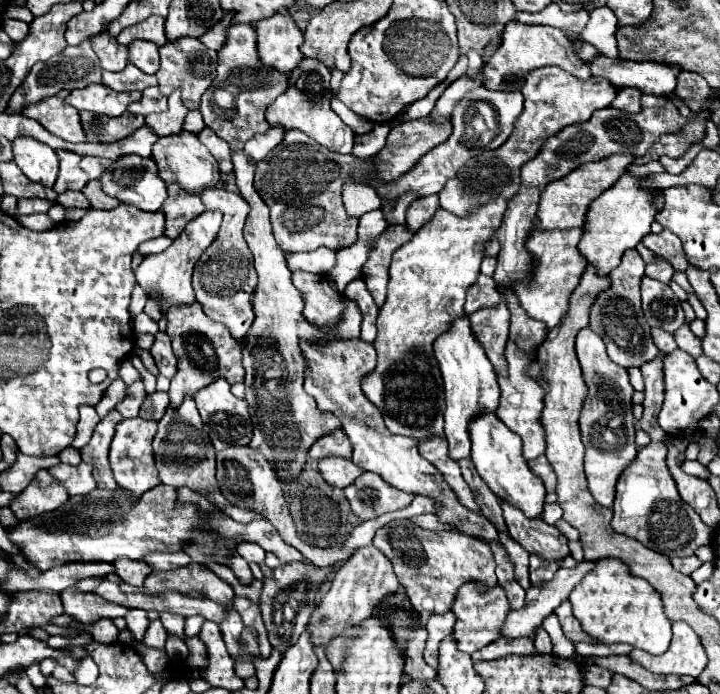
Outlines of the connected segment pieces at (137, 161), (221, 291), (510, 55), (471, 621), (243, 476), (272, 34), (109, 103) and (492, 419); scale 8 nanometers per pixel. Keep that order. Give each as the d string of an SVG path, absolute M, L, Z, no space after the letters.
M123 156L119 160L115 160L99 178L103 184L103 190L117 198L119 202L125 204L135 204L139 210L145 212L159 212L165 198L167 198L167 186L165 182L159 178L157 174L157 166L151 158L141 158L141 156Z
M223 188L203 190L201 202L205 204L207 210L219 210L223 214L223 224L215 242L205 250L205 254L199 258L195 266L195 272L193 272L195 296L211 320L223 322L229 328L231 336L241 340L253 322L251 294L257 286L257 272L253 268L253 256L243 238L243 226L249 214L249 206L239 194L223 190Z
M511 20L505 26L501 48L491 56L491 60L483 68L483 74L485 74L483 86L489 90L505 90L505 92L521 90L523 82L525 82L525 74L529 70L541 68L541 66L559 66L559 68L571 72L573 76L577 76L581 80L591 76L587 62L577 56L573 42L565 36L563 30L551 28L551 26L521 24L517 20Z
M473 582L461 586L457 590L455 602L451 604L451 612L457 618L453 632L455 632L455 642L457 642L459 650L467 652L467 654L473 654L475 650L481 650L483 646L497 640L501 636L499 630L501 630L501 624L507 616L507 610L509 610L509 602L507 602L505 590L501 586L489 588L485 592L479 592Z
M217 454L217 480L219 480L219 486L221 486L221 494L233 504L233 506L239 506L239 508L245 508L245 510L251 510L251 512L257 512L261 514L265 520L269 520L275 530L279 532L279 536L293 548L297 548L311 564L315 566L333 566L333 564L341 564L343 560L349 558L349 554L359 548L359 546L365 546L373 540L375 536L375 530L383 528L387 522L391 520L397 520L397 518L413 518L417 514L423 514L423 512L437 512L433 500L429 498L423 498L423 496L415 496L415 500L399 510L399 512L389 512L389 514L383 514L383 516L377 516L373 520L367 520L359 526L355 526L353 534L343 542L343 548L325 548L325 550L315 550L313 546L305 544L297 532L295 532L295 526L293 526L293 520L291 520L291 514L289 514L289 508L287 508L287 502L283 498L283 492L281 492L281 484L277 482L275 474L273 474L273 468L271 464L265 460L265 468L253 460L245 460L245 462L237 462L237 460L227 460L223 454Z
M289 12L273 14L263 22L255 22L259 36L259 58L265 66L279 72L291 72L299 60L299 46L303 44L303 32L295 24Z
M91 84L83 90L73 90L65 102L75 106L77 110L91 110L95 114L115 118L123 114L129 104L139 101L141 97L140 91L115 92L103 84Z
M483 414L471 422L471 460L483 478L483 482L491 488L491 492L505 500L511 502L515 508L519 508L527 518L537 518L543 514L543 504L545 504L545 486L539 476L535 476L525 458L521 456L521 438L511 432L495 414Z

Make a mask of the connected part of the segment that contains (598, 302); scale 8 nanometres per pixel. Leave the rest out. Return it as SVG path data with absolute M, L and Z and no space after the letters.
M627 250L623 254L621 264L611 270L611 288L599 294L591 306L591 330L599 334L607 346L607 354L613 362L623 368L643 366L657 358L659 350L651 338L651 326L645 320L641 310L641 278L645 276L645 262L637 250Z

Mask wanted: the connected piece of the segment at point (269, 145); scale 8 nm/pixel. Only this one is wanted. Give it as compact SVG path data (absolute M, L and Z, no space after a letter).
M271 126L267 132L263 134L257 134L255 138L251 138L243 150L247 154L247 158L251 158L251 162L261 162L269 150L273 150L281 140L283 140L283 134L287 130L283 130L283 126Z

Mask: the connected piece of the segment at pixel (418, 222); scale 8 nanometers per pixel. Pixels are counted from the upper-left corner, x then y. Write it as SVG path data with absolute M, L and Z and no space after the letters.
M427 196L427 198L419 198L415 200L409 208L407 208L407 228L411 232L417 232L439 208L439 198L437 196Z

